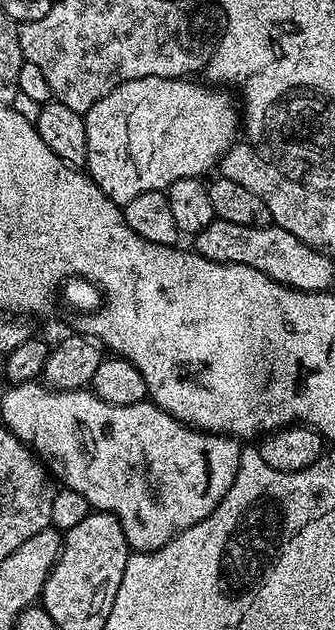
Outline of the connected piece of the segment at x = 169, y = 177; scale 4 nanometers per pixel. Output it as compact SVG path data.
M159 76L127 80L83 115L87 128L84 169L118 206L124 208L143 192L168 191L175 180L205 176L238 141L239 106L235 98L233 103L232 93L193 81L197 80Z

